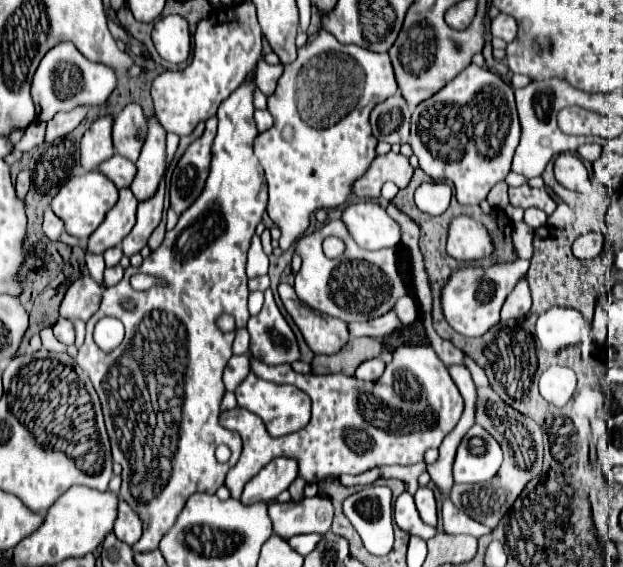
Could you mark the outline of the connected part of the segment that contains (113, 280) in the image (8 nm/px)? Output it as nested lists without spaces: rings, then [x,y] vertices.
[[[116,265],[116,267],[106,267],[104,269],[104,281],[102,281],[102,285],[104,287],[112,287],[112,285],[116,285],[120,279],[122,279],[122,275],[124,275],[124,269],[120,267],[120,265]]]

